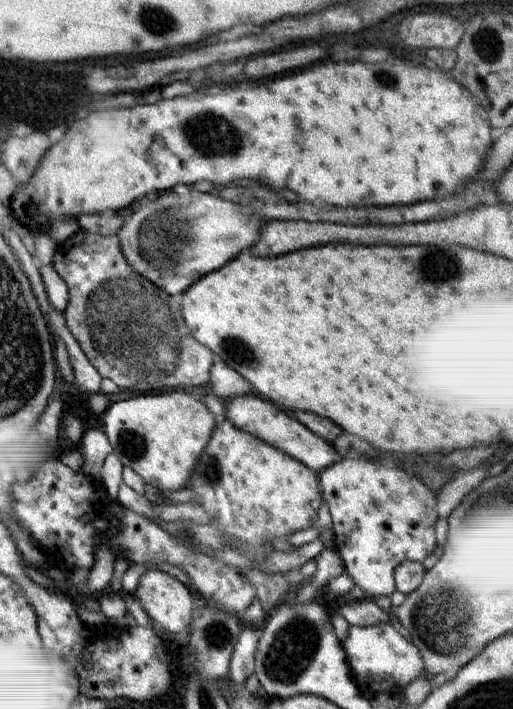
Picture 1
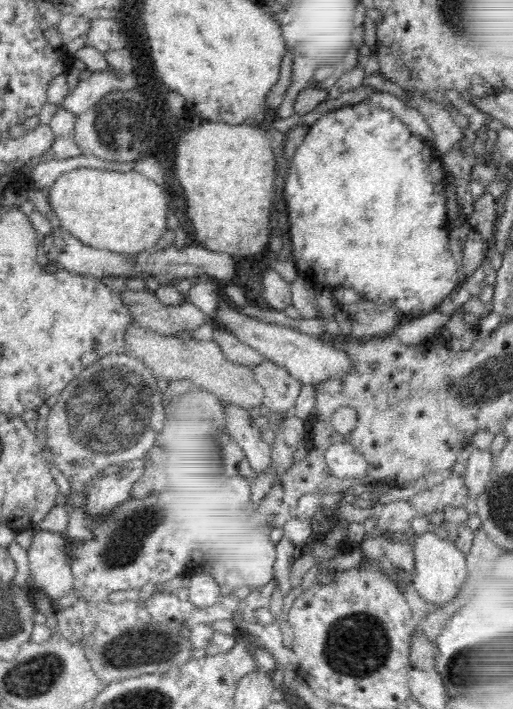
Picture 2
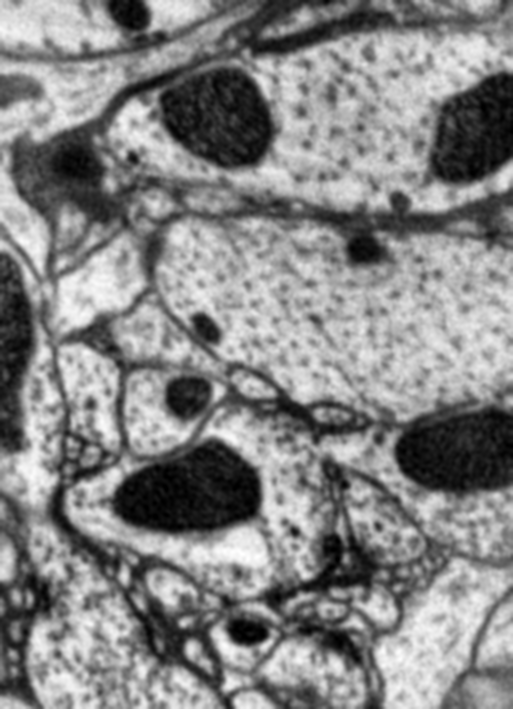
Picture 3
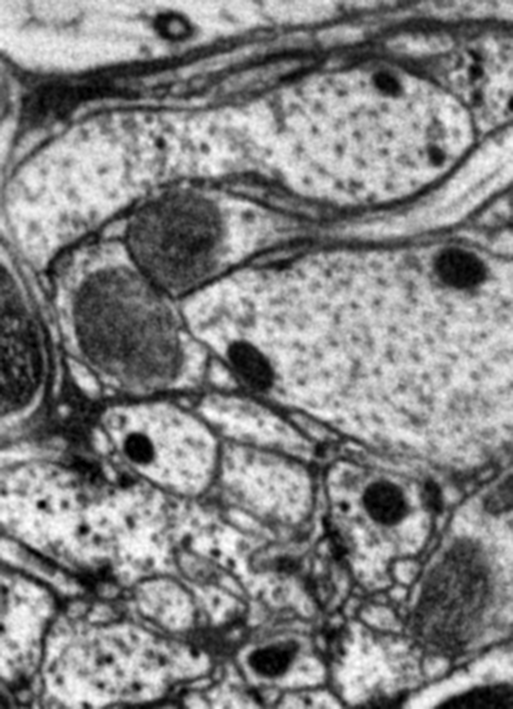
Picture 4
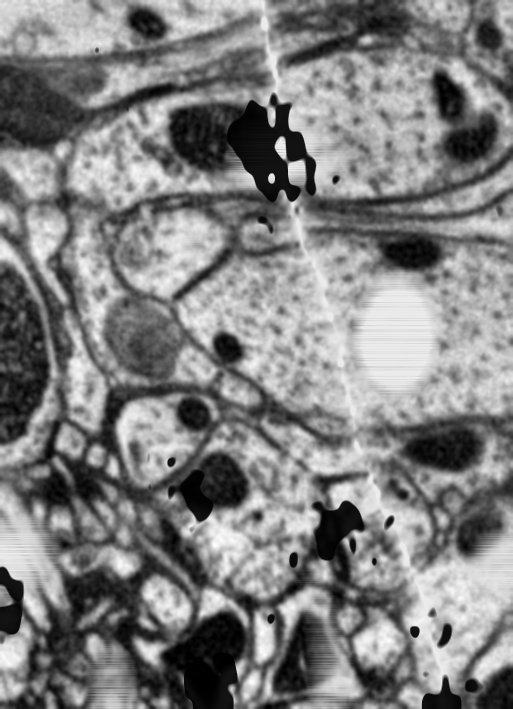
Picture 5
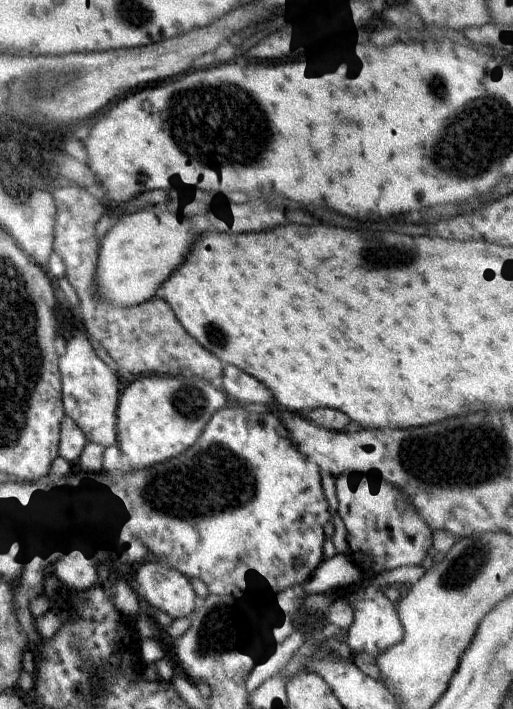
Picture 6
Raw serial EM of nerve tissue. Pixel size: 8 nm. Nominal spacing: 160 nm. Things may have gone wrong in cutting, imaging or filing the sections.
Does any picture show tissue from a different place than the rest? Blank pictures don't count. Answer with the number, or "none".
2

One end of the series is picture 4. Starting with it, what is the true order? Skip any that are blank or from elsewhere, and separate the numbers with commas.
4, 1, 5, 6, 3

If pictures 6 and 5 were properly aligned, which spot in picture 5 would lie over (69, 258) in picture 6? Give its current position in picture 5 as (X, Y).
(71, 265)

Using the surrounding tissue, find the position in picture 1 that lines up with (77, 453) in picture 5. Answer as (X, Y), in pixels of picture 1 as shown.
(75, 446)

